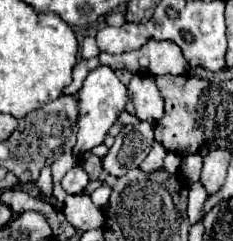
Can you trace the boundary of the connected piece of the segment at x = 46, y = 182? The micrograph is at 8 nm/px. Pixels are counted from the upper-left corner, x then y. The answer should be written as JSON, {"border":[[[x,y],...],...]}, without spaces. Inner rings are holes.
{"border":[[[44,167],[44,169],[42,169],[40,179],[38,179],[38,187],[42,189],[44,195],[50,195],[50,193],[52,193],[52,175],[50,175],[50,167]]]}

